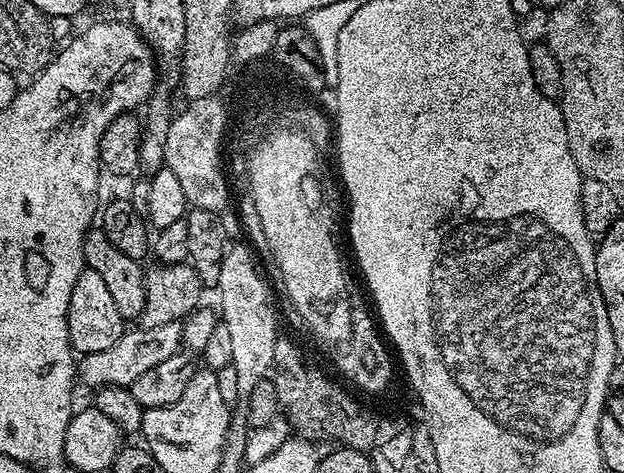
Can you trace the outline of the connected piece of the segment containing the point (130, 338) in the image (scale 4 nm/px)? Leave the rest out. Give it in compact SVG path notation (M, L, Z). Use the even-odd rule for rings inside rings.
M183 321L165 323L163 327L132 328L121 335L118 343L114 343L114 347L106 351L85 353L79 358L78 377L81 382L84 380L86 384L92 385L91 387L106 385L130 387L134 379L138 379L138 375L143 375L145 371L158 367L158 363L170 359L170 355L181 352L184 342Z

